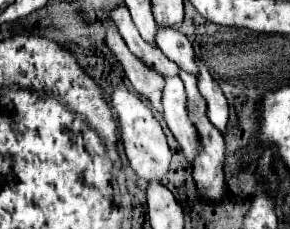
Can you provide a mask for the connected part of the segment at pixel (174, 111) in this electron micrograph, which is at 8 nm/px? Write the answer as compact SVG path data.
M166 79L162 105L164 105L164 121L168 123L168 129L172 131L174 139L180 145L180 151L188 159L190 167L196 159L196 155L202 151L200 135L194 127L194 123L188 117L186 109L186 91L182 79Z

